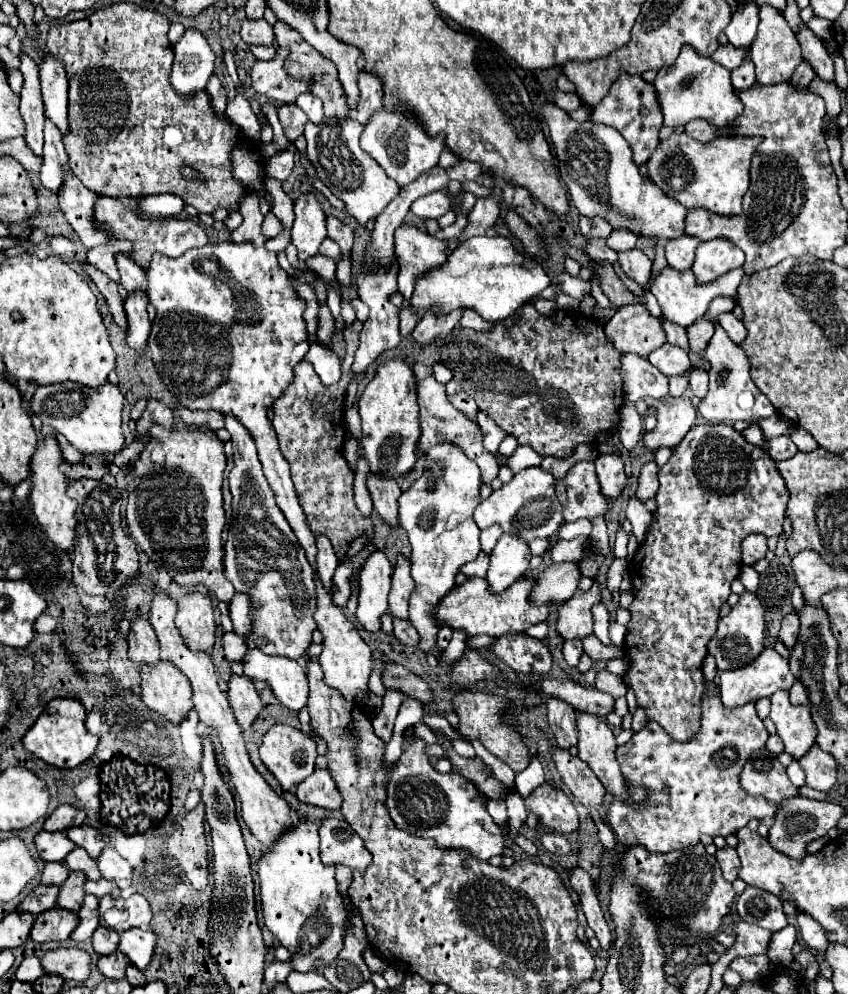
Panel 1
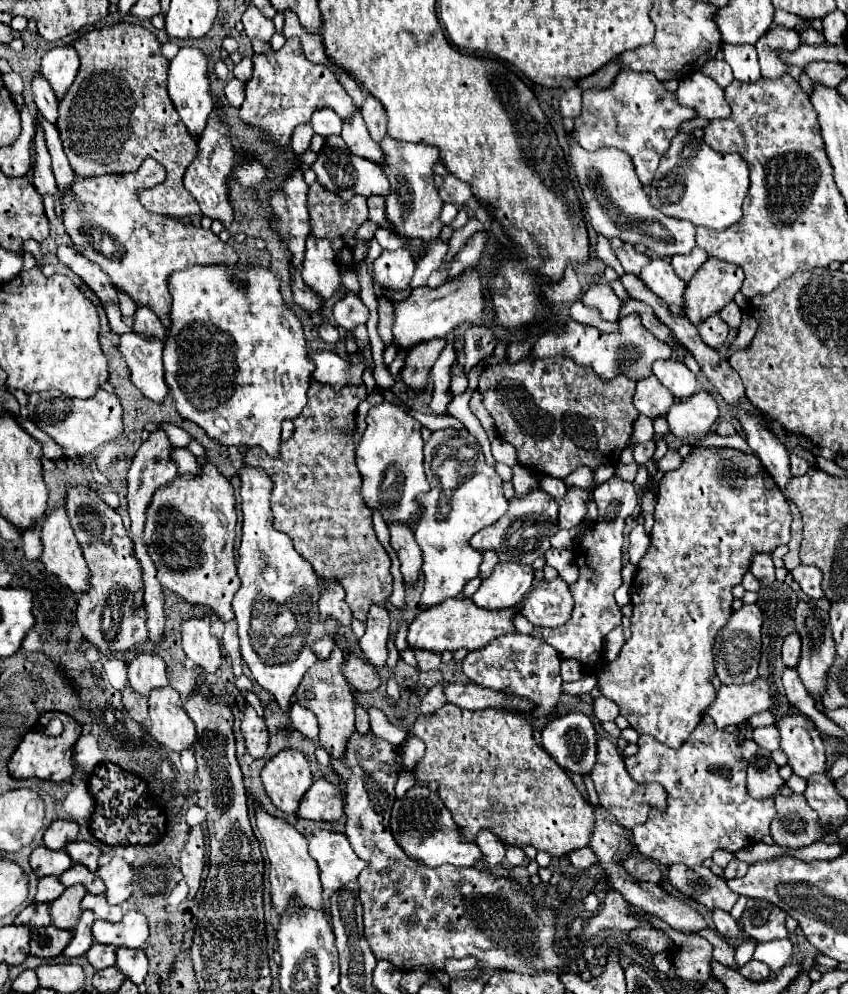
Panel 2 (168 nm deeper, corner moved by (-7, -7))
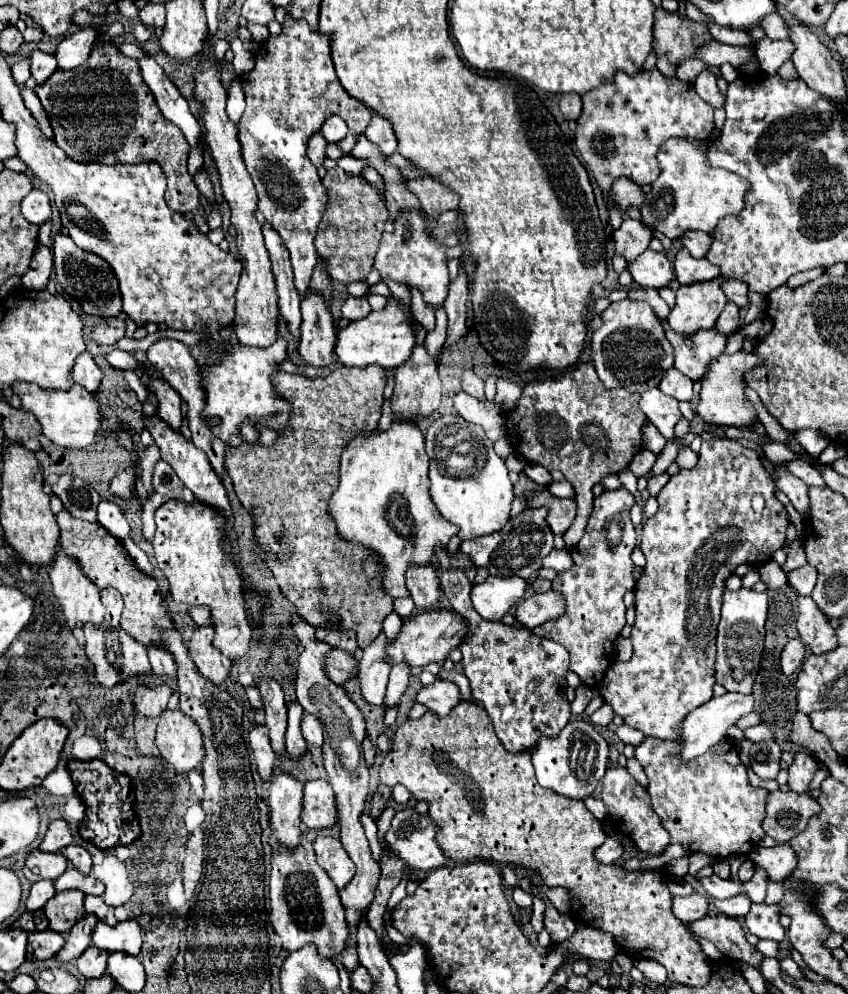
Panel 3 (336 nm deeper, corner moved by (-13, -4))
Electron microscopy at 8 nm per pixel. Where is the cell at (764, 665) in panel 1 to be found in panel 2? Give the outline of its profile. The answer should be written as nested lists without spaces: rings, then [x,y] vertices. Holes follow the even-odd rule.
[[[763,678],[745,686],[721,686],[715,702],[705,708],[703,716],[711,716],[719,730],[729,724],[743,724],[749,716],[773,706],[775,700],[769,690],[771,684]]]

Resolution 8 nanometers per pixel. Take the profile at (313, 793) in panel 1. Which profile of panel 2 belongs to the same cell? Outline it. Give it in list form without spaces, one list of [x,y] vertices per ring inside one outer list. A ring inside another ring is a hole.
[[[325,778],[315,780],[307,790],[307,794],[303,794],[297,816],[305,820],[323,820],[323,822],[339,820],[343,816],[341,790]]]

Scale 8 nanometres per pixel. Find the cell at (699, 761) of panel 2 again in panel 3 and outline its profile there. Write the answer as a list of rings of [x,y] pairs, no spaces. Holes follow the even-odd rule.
[[[647,737],[639,747],[635,747],[635,757],[647,773],[649,779],[647,791],[651,795],[653,809],[661,819],[661,825],[671,835],[669,843],[683,845],[687,855],[697,851],[707,853],[715,859],[729,857],[729,855],[743,855],[743,853],[751,853],[765,837],[763,819],[765,819],[765,805],[767,805],[769,791],[761,787],[753,787],[749,783],[749,767],[739,759],[737,747],[731,745],[727,739],[713,745],[709,751],[705,751],[705,755],[685,761],[681,757],[679,741],[663,741],[657,737]]]

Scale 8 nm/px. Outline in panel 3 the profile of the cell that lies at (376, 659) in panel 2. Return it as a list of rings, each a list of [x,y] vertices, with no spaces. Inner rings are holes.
[[[381,631],[377,639],[363,649],[363,657],[359,661],[359,673],[357,679],[361,683],[363,699],[371,705],[383,705],[387,677],[391,671],[391,663],[385,661],[387,657],[387,637]]]

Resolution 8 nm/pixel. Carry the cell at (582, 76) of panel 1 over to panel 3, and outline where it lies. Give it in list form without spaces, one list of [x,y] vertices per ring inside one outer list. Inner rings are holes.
[[[663,7],[655,9],[655,45],[657,57],[667,57],[673,65],[681,65],[685,59],[693,57],[699,47],[707,45],[713,37],[707,23],[695,23],[681,17],[677,11],[667,11]]]

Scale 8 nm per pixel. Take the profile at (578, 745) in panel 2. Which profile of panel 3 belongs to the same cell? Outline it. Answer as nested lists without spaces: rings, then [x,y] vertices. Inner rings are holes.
[[[575,719],[557,737],[543,735],[533,753],[533,767],[537,771],[537,781],[541,787],[559,791],[559,795],[571,799],[589,797],[601,783],[605,767],[609,763],[609,743],[593,727],[591,721]]]

